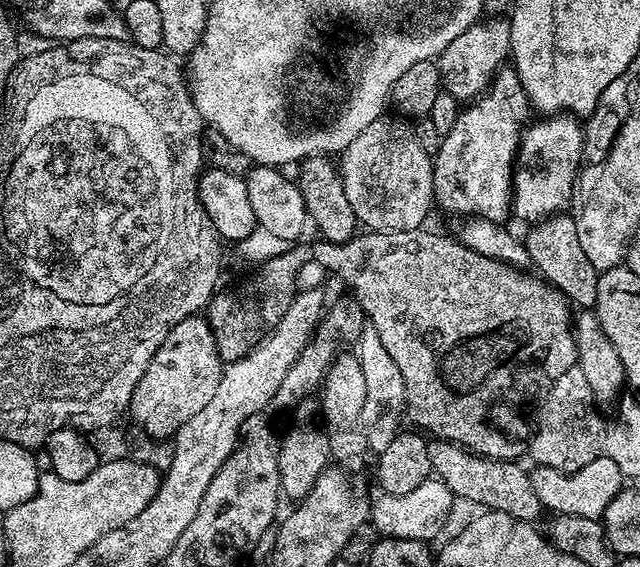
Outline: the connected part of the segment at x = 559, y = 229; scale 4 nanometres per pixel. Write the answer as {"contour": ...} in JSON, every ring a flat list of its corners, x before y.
{"contour":[[572,215,551,216,548,220,530,228,533,229,523,236,523,243,529,252,529,264,537,267,536,271,564,294,570,305,581,310,592,309,597,302,599,273,595,266,591,266,591,262,587,262,587,254,583,254,583,245,579,242,579,230,575,230]]}

